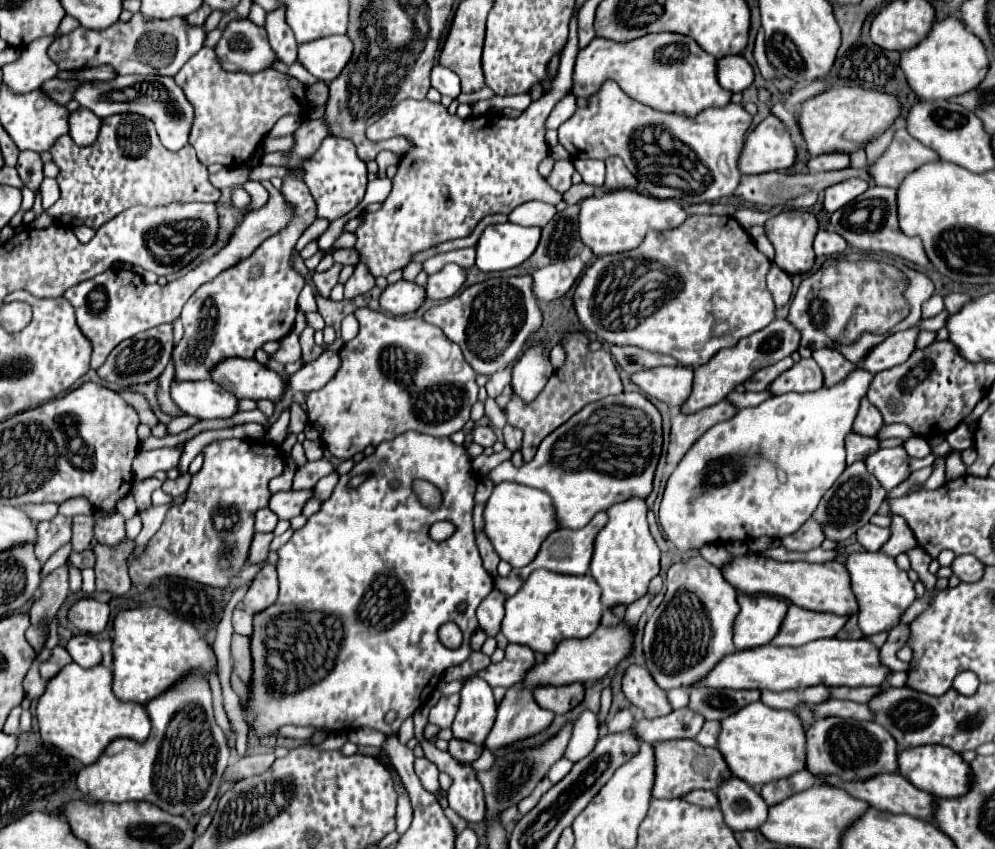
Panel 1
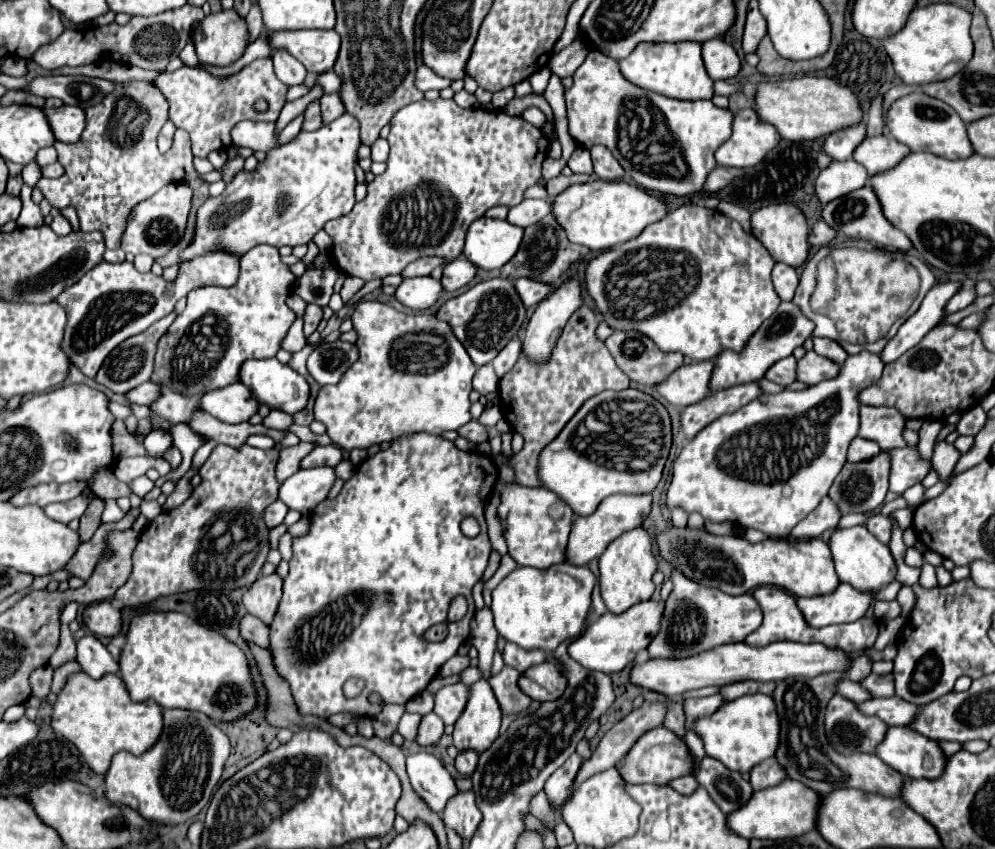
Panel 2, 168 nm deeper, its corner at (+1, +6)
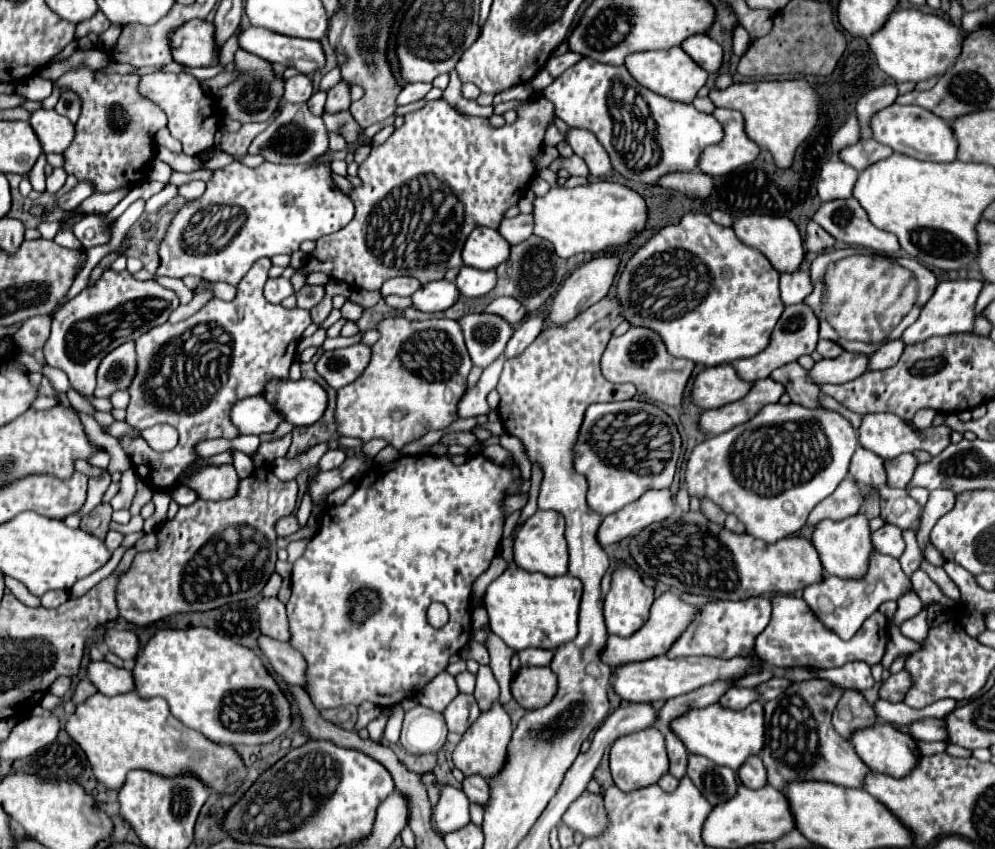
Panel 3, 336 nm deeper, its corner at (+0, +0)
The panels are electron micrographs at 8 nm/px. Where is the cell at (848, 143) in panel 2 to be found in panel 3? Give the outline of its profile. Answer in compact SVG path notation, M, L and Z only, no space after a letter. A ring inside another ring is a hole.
M881 85L871 91L867 91L859 101L857 101L857 115L859 115L859 125L861 125L861 137L869 139L869 119L873 113L877 113L883 107L889 107L897 99L897 87L895 85Z

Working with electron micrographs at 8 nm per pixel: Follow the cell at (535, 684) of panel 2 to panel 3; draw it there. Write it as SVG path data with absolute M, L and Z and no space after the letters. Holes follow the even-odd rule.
M521 667L513 675L511 693L523 709L545 707L557 693L557 677L549 667Z

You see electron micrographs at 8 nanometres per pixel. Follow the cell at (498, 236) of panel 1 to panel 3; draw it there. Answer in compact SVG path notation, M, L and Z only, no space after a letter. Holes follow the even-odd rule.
M489 227L473 229L463 247L463 265L475 269L495 269L509 257L509 243L499 231Z

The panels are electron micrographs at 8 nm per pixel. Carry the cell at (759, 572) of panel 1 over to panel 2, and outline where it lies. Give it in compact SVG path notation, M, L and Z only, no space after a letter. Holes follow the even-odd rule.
M668 527L656 537L656 553L690 579L708 587L716 587L728 595L742 595L762 585L774 585L796 597L814 597L828 595L840 585L830 547L822 539L766 539L762 543L748 543L742 537L714 537L708 531L696 531L690 527Z

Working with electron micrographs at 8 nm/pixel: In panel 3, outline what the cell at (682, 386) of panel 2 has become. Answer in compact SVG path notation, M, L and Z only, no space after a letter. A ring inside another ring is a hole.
M717 365L701 371L693 387L693 403L701 409L717 409L727 403L743 399L751 381L743 381L731 365Z

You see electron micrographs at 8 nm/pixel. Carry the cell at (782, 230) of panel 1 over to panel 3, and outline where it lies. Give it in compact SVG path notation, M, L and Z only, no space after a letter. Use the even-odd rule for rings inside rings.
M749 215L749 217L737 219L733 223L733 231L735 231L739 241L743 241L749 247L759 249L779 273L799 269L805 251L803 251L801 235L799 235L799 231L797 231L797 227L791 219L787 219L787 217L769 217L769 215Z

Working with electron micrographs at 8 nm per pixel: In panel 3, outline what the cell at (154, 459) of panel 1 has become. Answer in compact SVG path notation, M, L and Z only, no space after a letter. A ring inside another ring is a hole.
M267 467L255 469L251 477L241 479L239 491L227 501L195 501L189 507L181 507L173 521L163 523L157 529L159 549L153 553L137 553L129 571L117 581L117 609L119 615L139 627L157 623L177 613L211 611L221 605L257 597L271 573L275 571L277 545L275 545L275 521L287 517L297 507L297 481L281 481Z

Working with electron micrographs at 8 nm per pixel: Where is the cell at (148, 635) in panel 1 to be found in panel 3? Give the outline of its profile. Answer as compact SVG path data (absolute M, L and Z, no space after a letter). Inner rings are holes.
M191 627L191 629L163 629L159 633L155 633L149 643L139 651L139 657L135 661L135 669L133 669L133 677L135 677L135 691L139 693L139 697L143 699L151 699L151 697L163 697L169 707L171 707L171 715L177 717L183 725L187 725L189 729L195 729L199 733L203 733L207 739L211 739L213 743L229 743L229 745L265 745L265 743L271 743L275 741L277 737L281 737L289 727L291 727L291 721L293 721L293 713L291 713L291 703L287 701L285 693L281 691L281 687L277 685L277 681L269 675L269 671L265 669L261 657L253 651L253 649L247 649L219 633L215 633L213 629L209 627Z

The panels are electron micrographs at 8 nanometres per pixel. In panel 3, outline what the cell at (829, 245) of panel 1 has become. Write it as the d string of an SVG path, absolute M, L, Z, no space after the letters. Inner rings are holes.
M813 221L807 223L807 233L805 233L805 249L807 251L821 253L821 251L833 247L833 243L835 243L835 239L823 227L819 227Z

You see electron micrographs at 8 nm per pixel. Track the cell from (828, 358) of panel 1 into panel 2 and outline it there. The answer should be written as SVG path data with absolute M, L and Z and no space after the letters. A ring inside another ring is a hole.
M814 339L814 351L826 359L834 359L834 363L844 363L844 359L848 357L846 351L832 339Z

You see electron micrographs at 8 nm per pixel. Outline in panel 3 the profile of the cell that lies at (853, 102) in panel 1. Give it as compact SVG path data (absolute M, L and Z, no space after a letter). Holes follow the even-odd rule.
M791 79L791 81L753 81L753 83L731 83L727 89L711 89L709 99L715 107L737 109L745 119L745 133L755 141L759 147L767 149L777 167L789 169L793 163L795 151L805 137L817 125L817 93L805 79Z

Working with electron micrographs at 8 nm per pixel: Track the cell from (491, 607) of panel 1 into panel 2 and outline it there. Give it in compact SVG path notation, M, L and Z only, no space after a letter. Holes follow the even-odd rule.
M482 607L480 611L476 611L476 615L472 619L470 641L478 649L478 659L480 659L478 669L484 671L486 679L488 679L488 673L490 673L490 667L492 667L492 657L494 657L494 651L496 651L496 639L498 639L498 631L494 627L492 609Z

